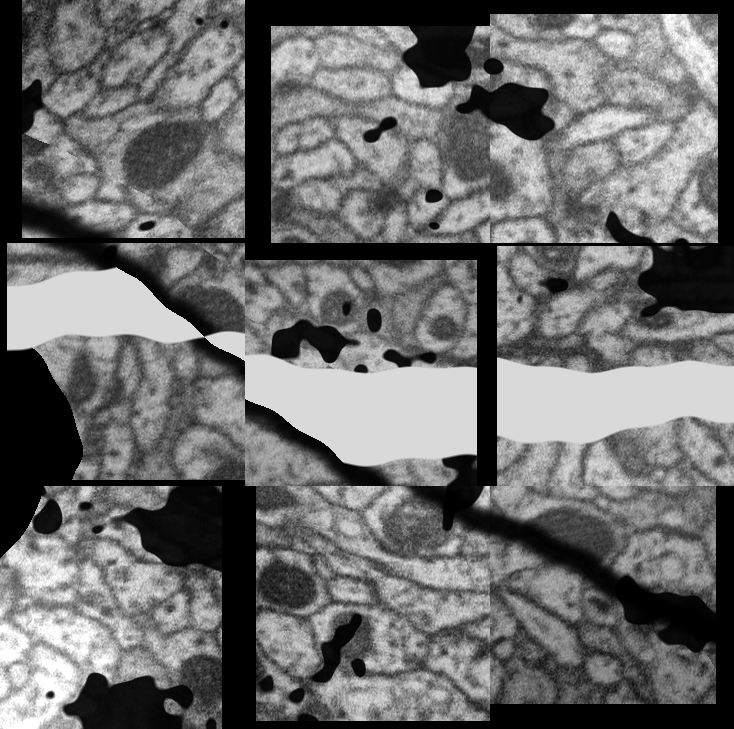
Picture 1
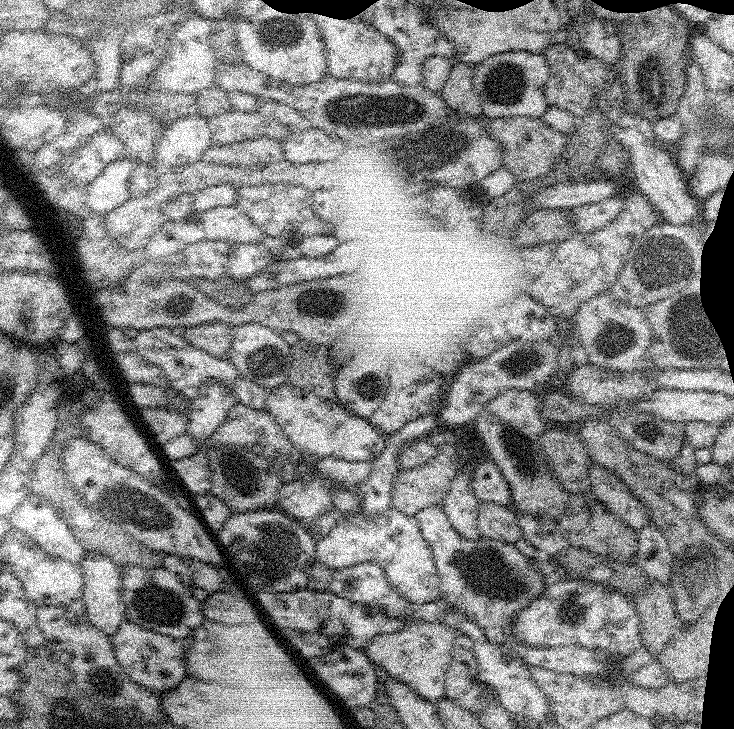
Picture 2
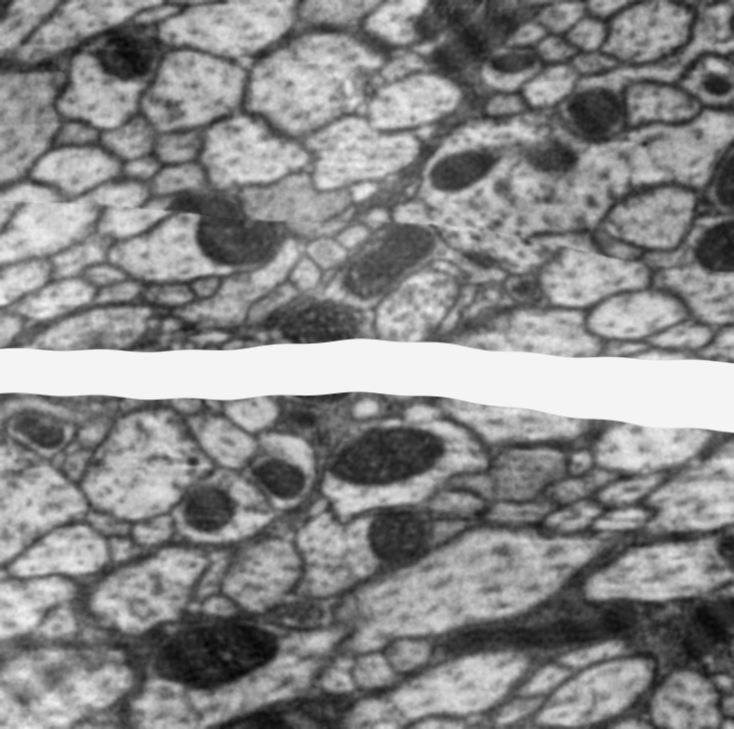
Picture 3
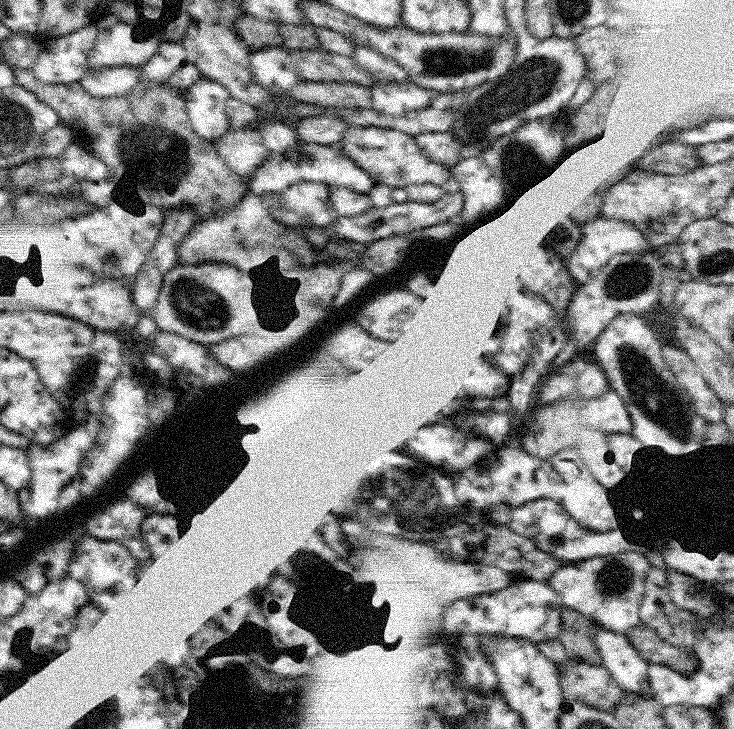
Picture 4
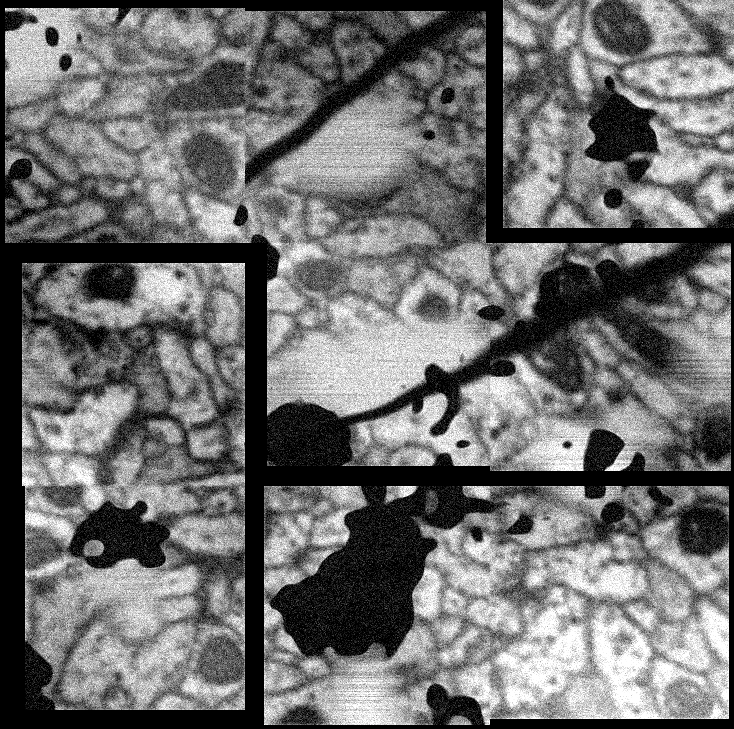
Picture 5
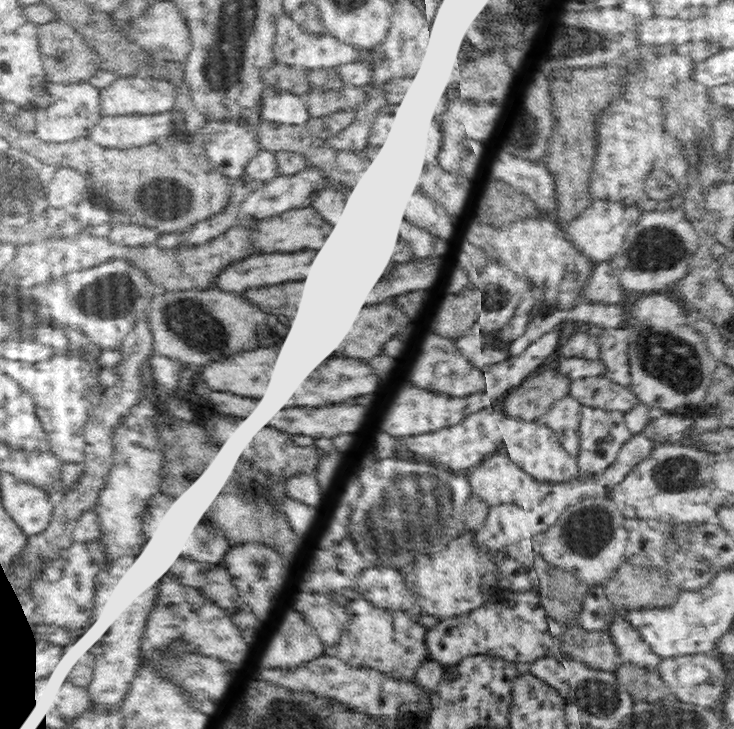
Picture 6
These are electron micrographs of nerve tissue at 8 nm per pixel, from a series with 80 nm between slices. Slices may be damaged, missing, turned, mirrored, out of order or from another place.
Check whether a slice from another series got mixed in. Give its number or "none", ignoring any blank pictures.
3

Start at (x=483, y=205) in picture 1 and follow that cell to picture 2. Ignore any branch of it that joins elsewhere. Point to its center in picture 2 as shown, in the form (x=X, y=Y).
(x=349, y=256)

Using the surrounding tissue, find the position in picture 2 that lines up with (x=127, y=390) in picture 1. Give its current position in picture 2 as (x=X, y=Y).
(x=18, y=391)

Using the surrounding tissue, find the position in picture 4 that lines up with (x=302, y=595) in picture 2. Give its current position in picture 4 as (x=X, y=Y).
(x=484, y=535)

